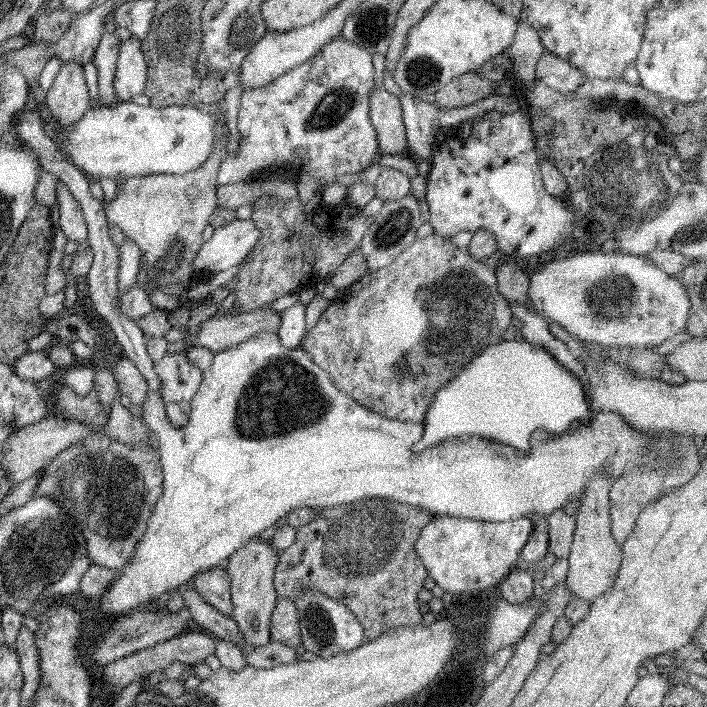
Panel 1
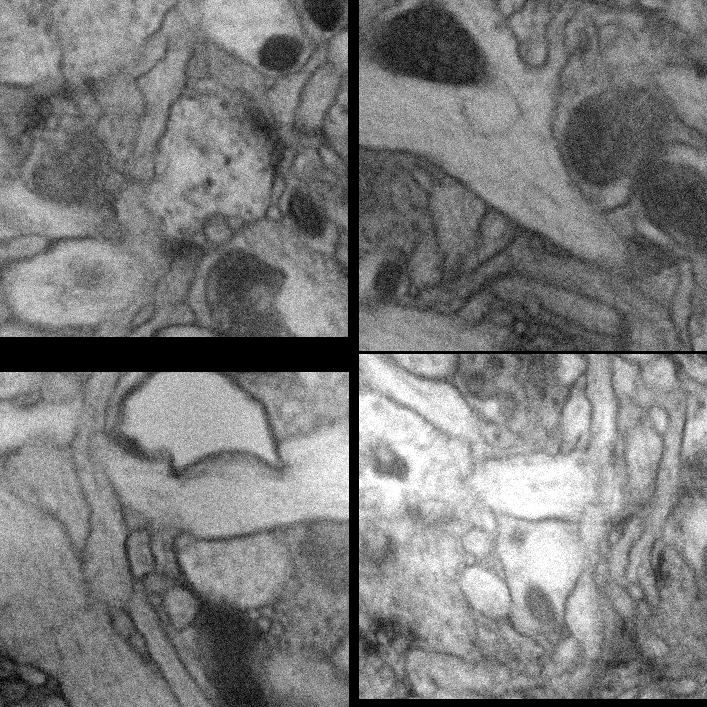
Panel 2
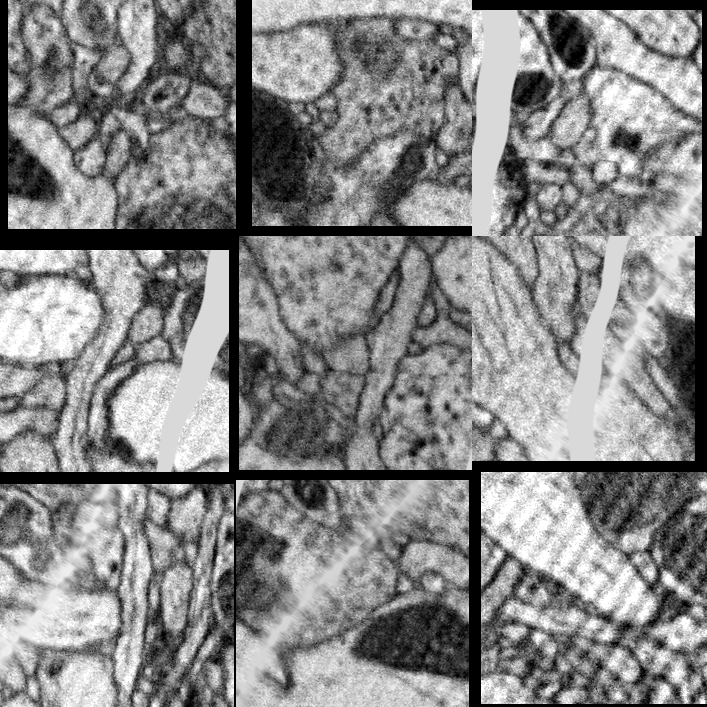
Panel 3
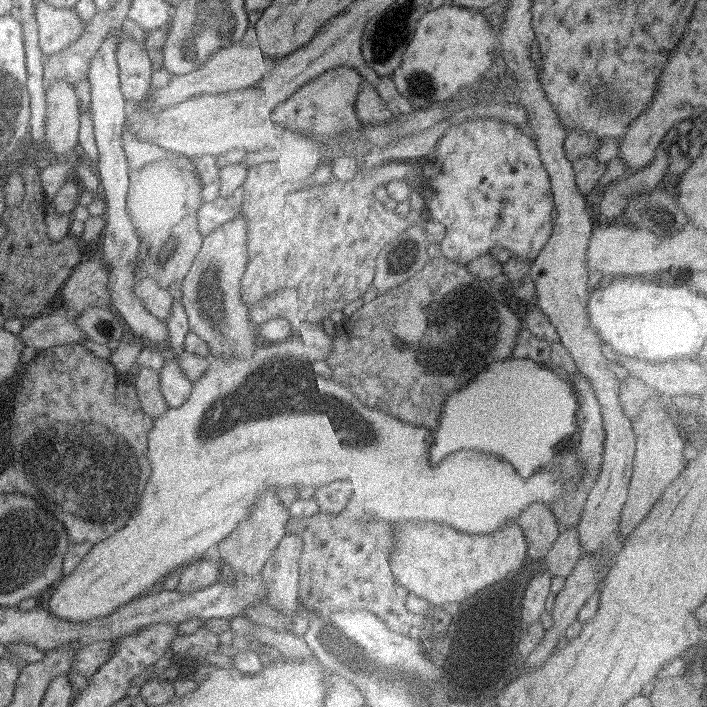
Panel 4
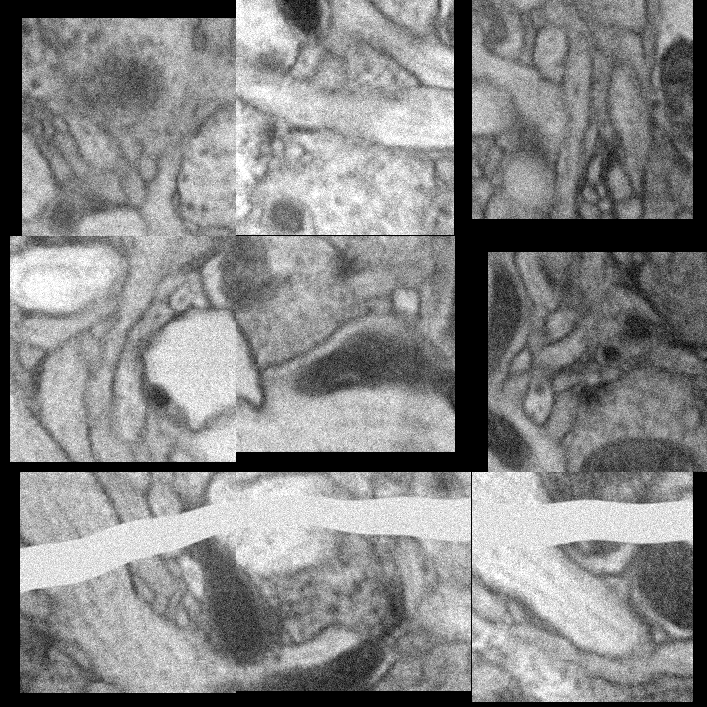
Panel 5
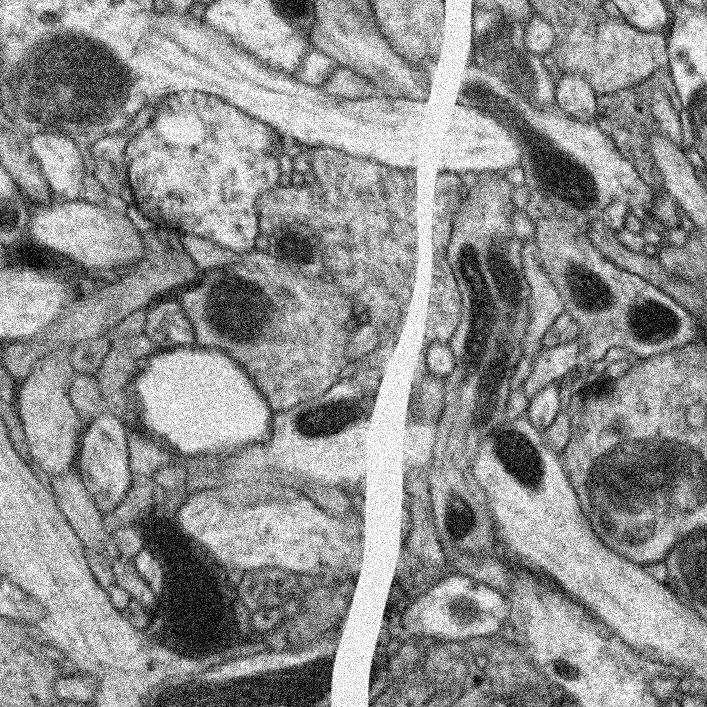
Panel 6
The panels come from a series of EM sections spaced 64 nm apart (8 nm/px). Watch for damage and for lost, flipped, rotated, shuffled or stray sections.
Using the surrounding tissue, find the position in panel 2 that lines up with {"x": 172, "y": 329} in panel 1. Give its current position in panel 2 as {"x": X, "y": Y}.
{"x": 539, "y": 674}

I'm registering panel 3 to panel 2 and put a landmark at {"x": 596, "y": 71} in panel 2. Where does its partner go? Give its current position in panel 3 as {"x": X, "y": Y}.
{"x": 152, "y": 181}

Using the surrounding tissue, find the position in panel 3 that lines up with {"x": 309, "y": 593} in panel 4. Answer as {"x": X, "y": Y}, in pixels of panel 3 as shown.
{"x": 428, "y": 124}

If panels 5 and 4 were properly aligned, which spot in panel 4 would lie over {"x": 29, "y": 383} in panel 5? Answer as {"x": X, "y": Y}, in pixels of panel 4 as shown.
{"x": 689, "y": 432}

